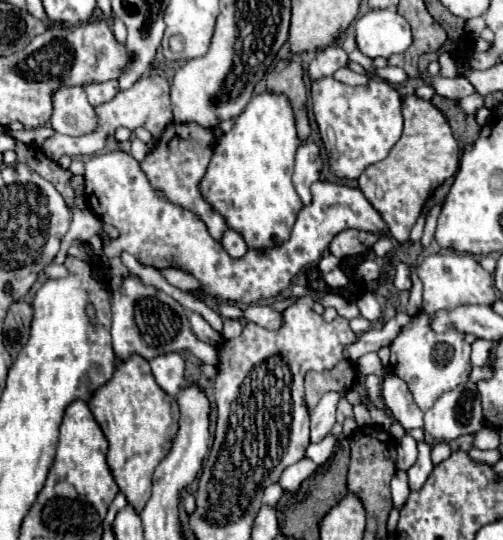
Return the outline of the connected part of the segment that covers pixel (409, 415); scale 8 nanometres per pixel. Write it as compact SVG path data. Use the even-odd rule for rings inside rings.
M388 372L382 384L382 394L388 408L394 412L396 420L404 428L422 428L422 410L414 404L412 394L404 380L400 380L394 372Z

